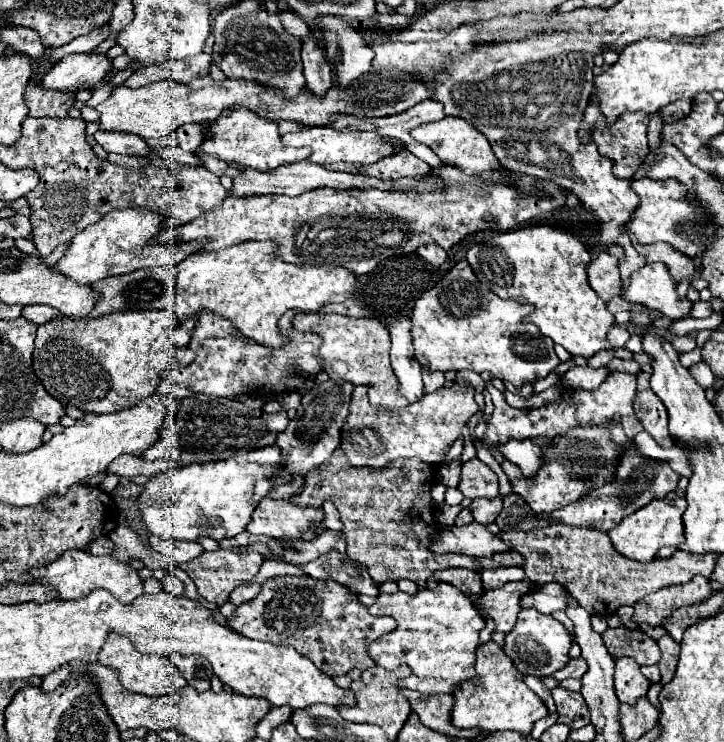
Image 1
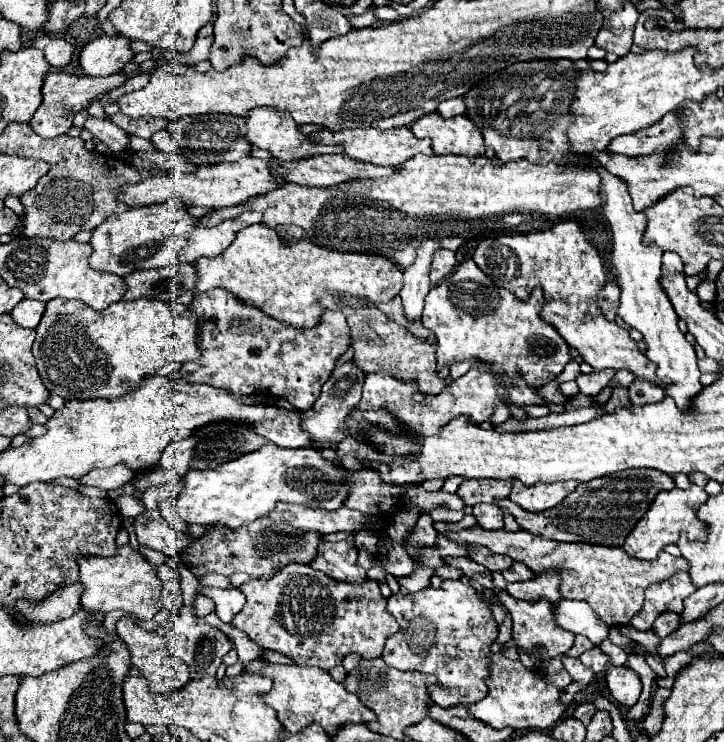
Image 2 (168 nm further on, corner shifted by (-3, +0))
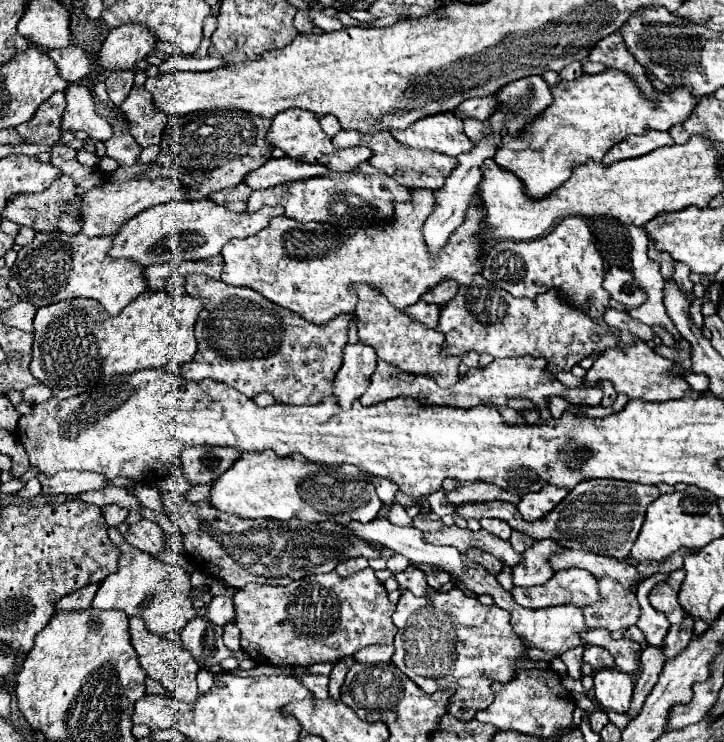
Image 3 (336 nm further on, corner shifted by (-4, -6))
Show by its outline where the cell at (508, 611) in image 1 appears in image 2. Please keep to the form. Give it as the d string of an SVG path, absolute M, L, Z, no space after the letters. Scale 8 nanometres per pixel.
M555 570L543 572L527 582L517 582L517 584L507 584L507 592L517 598L517 600L525 600L525 602L535 602L535 600L549 600L555 602L561 598L559 594L559 576Z

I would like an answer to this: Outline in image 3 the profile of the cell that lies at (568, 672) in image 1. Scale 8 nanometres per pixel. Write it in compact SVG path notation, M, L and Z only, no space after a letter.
M586 646L584 662L588 662L594 670L602 670L602 668L612 668L614 666L612 654L608 650L604 650L602 646Z

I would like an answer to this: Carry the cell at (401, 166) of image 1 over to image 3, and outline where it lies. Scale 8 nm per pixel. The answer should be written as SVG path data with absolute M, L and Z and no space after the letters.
M272 158L266 164L262 164L258 170L252 170L252 174L244 178L244 184L250 186L252 190L264 190L270 186L312 178L312 176L320 176L326 172L328 168L320 164L308 164L308 162L294 160L294 158L280 158L280 160Z

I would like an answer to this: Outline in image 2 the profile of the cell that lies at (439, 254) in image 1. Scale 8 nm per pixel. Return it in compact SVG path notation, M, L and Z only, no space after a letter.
M439 250L433 256L431 264L431 284L437 284L441 278L445 278L455 266L455 254L451 250Z

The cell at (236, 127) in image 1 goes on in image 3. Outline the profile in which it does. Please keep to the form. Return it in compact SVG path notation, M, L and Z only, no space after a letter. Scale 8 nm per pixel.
M290 108L286 112L280 112L272 118L272 126L268 130L268 142L276 148L282 148L290 158L310 162L310 164L324 164L334 172L354 172L362 162L368 162L372 156L372 150L366 146L362 148L336 148L332 146L332 138L324 134L320 128L318 116L304 112L300 108Z

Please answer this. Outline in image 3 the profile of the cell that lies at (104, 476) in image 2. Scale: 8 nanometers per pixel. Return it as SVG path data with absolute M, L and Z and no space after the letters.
M60 472L54 476L38 476L44 494L80 494L86 490L102 490L106 478L92 472Z

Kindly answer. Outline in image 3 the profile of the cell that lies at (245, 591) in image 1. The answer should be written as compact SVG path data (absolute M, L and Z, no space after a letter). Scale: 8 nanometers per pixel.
M232 622L224 626L224 646L228 646L228 650L232 652L240 650L240 630Z

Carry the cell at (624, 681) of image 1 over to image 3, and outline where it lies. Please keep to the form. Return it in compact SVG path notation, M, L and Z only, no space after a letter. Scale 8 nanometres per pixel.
M604 668L594 674L594 696L608 712L626 712L632 700L632 678L616 668Z

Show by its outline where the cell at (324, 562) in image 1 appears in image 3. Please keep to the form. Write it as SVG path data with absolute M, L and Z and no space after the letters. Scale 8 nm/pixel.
M350 558L350 560L344 560L336 566L336 572L340 576L350 576L350 574L356 574L360 570L368 568L368 560L366 558Z

